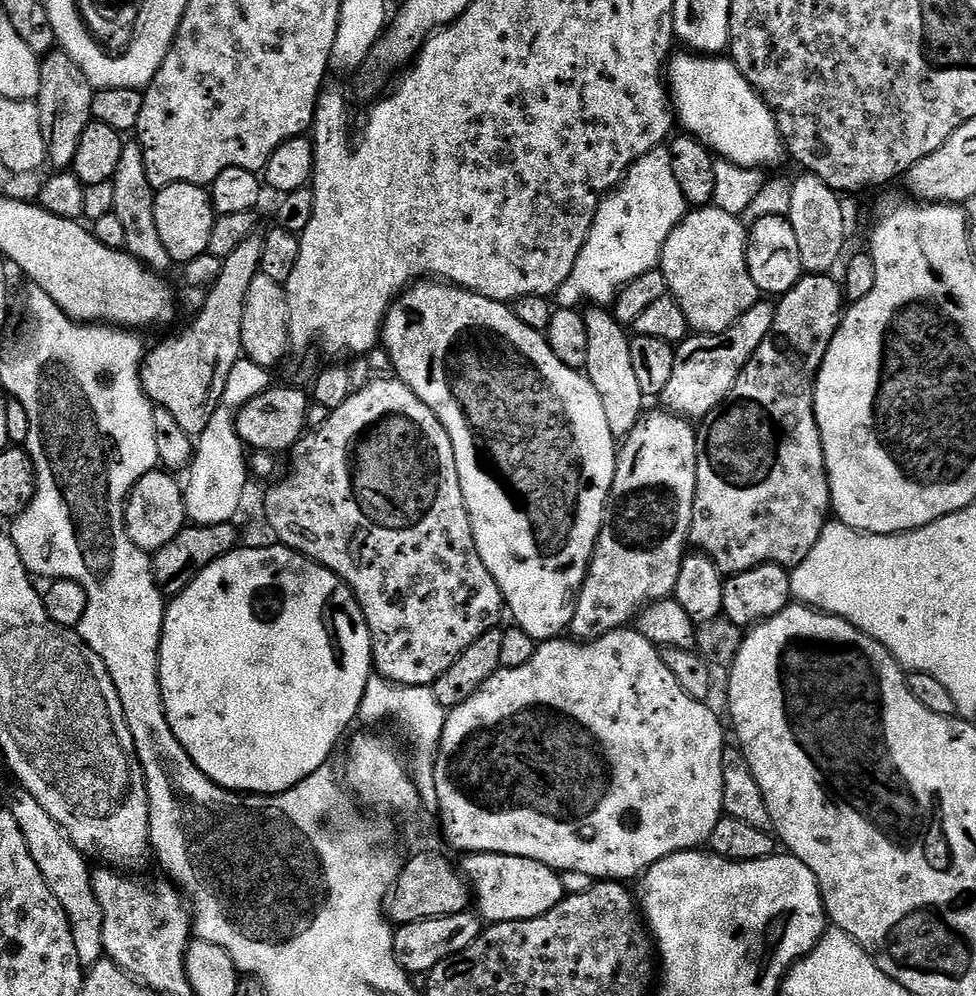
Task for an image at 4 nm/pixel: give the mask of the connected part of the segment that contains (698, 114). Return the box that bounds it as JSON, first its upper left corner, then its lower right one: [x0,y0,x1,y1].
[666,54,786,169]

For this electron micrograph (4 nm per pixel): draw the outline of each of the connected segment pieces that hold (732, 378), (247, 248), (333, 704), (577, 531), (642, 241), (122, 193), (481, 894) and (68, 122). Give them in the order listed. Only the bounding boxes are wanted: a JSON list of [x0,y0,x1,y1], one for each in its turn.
[[658,299,776,418],[140,234,264,438],[160,547,374,796],[382,282,617,642],[570,147,689,306],[111,143,173,274],[462,852,566,924],[35,50,94,169]]

